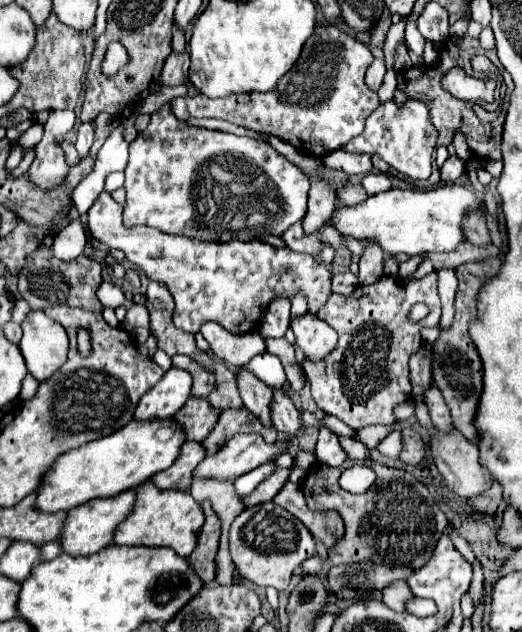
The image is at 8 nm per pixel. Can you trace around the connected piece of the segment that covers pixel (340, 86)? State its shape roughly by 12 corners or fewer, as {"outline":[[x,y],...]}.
{"outline":[[316,24],[274,90],[174,98],[172,112],[222,118],[322,158],[378,108],[374,56]]}

